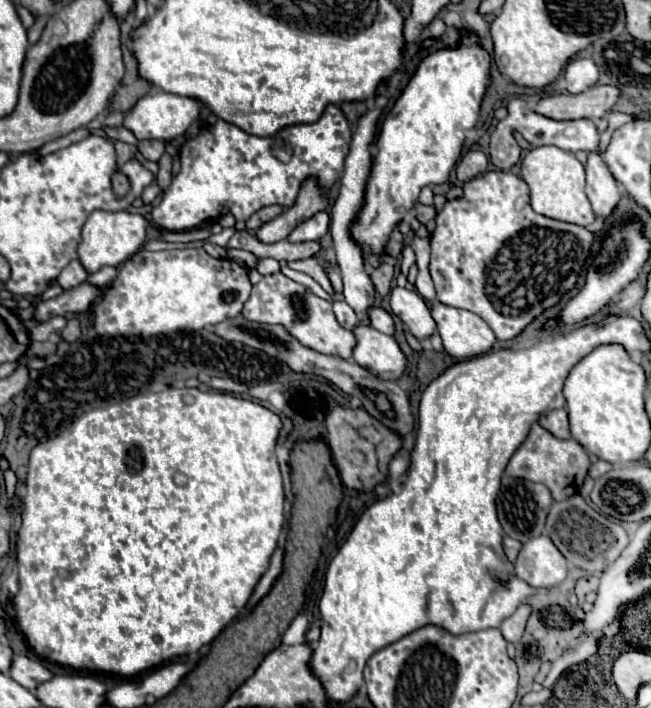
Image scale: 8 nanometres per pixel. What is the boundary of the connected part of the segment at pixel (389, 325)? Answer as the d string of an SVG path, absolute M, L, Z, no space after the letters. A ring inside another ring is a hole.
M370 308L370 310L366 310L366 314L368 314L368 320L370 320L372 328L376 328L376 330L380 330L384 334L390 334L390 336L394 334L392 316L386 310L382 310L382 308Z

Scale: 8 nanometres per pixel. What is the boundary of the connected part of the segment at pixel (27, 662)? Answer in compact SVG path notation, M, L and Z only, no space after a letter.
M14 656L8 674L30 692L34 692L34 686L38 686L38 682L46 682L46 678L52 678L52 672L48 672L48 668L44 668L36 660L30 660L28 656Z

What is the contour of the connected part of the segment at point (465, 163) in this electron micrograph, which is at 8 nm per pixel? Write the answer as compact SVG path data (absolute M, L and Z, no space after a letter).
M470 150L456 166L456 176L460 182L468 182L474 176L482 174L488 166L488 158L480 150Z

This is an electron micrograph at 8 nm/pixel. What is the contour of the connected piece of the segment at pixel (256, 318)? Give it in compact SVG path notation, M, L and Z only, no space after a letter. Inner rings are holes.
M278 272L278 274L272 274L272 276L262 276L262 280L252 286L250 298L246 300L246 304L242 308L242 316L250 322L280 324L302 346L312 348L316 352L330 354L330 356L340 356L340 358L350 358L352 348L354 348L354 334L350 334L350 330L338 326L330 306L332 304L328 300L314 296L302 284L298 284L290 278L286 278L282 272ZM304 312L308 312L306 320L304 320Z

